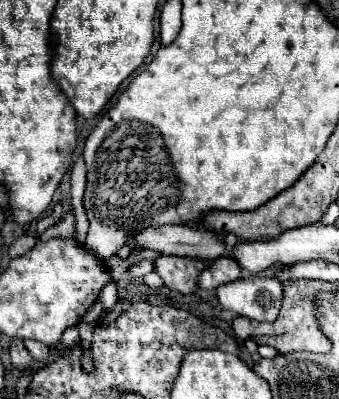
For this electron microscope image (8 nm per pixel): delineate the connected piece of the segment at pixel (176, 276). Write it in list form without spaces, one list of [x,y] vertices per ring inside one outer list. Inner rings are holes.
[[[158,256],[154,260],[154,272],[164,280],[164,286],[182,294],[192,294],[198,286],[198,274],[208,266],[208,262],[196,262],[194,258],[172,258]]]

